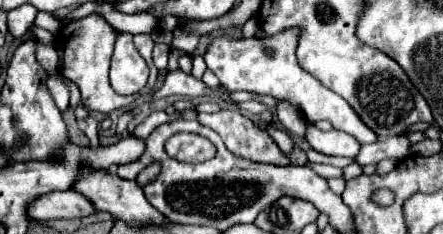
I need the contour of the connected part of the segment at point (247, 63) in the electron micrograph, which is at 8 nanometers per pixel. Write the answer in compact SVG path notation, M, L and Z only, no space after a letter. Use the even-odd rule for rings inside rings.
M283 31L283 35L267 39L215 39L205 53L207 67L217 75L221 85L229 91L253 91L259 95L271 95L275 99L287 99L295 105L307 121L329 121L335 129L345 131L359 139L361 145L375 143L377 135L355 115L355 111L345 103L343 97L335 95L331 89L323 87L313 75L303 71L295 59L295 31ZM271 49L271 55L267 53Z

